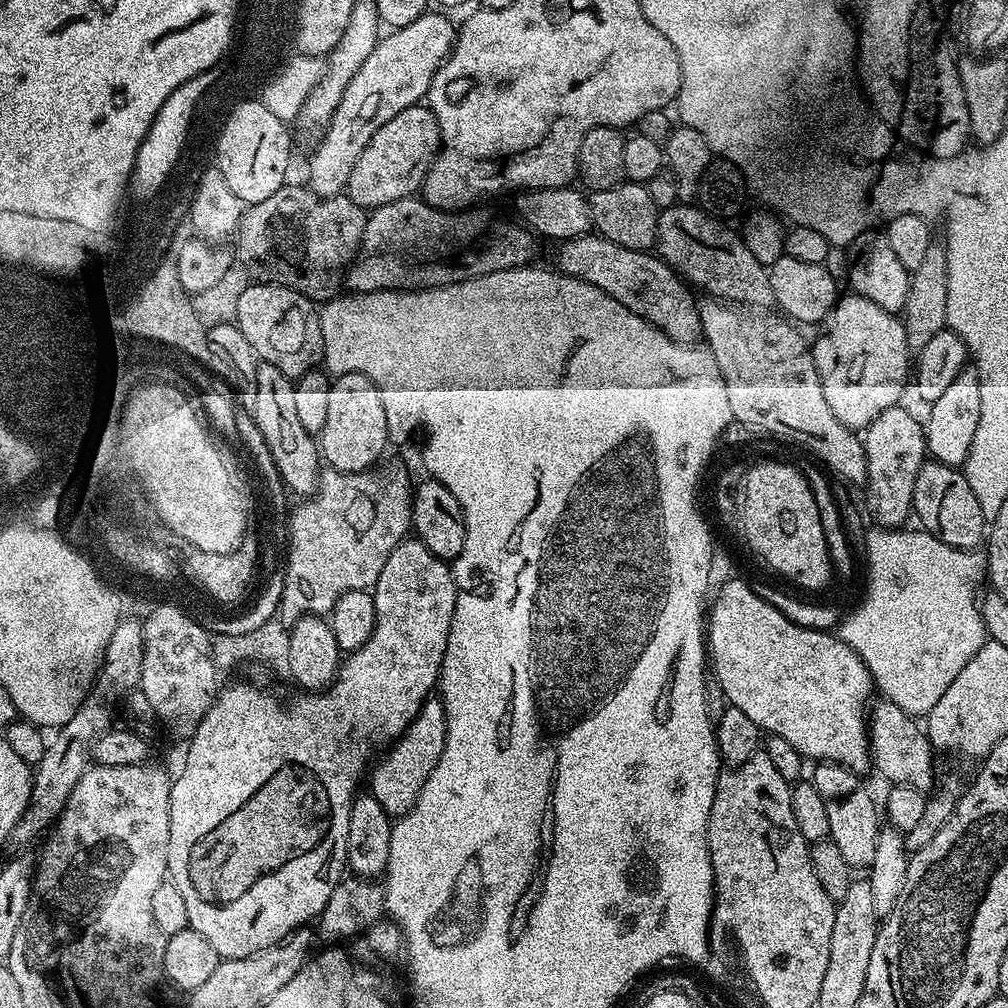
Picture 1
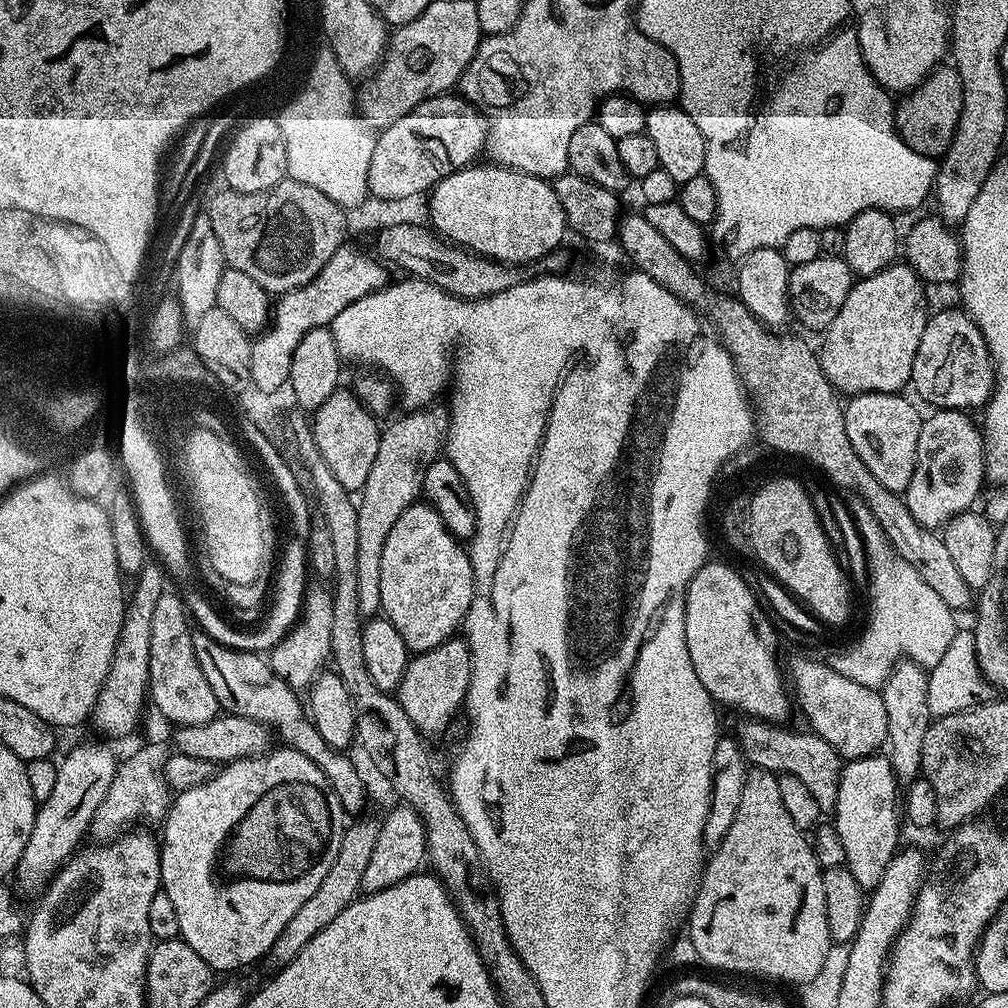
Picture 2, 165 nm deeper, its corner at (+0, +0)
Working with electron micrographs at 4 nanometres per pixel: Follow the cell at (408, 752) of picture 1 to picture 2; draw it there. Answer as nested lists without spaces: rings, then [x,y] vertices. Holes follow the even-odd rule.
[[[464,638],[447,640],[434,646],[434,650],[417,652],[409,659],[394,695],[402,710],[406,710],[406,718],[414,722],[421,736],[440,736],[451,726],[456,711],[465,707],[471,673],[472,655]]]

